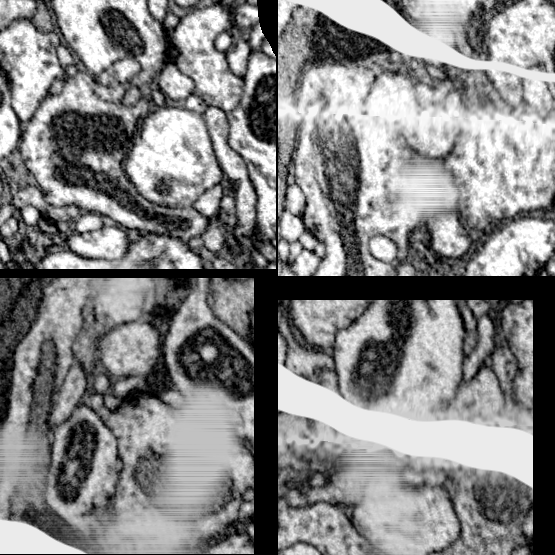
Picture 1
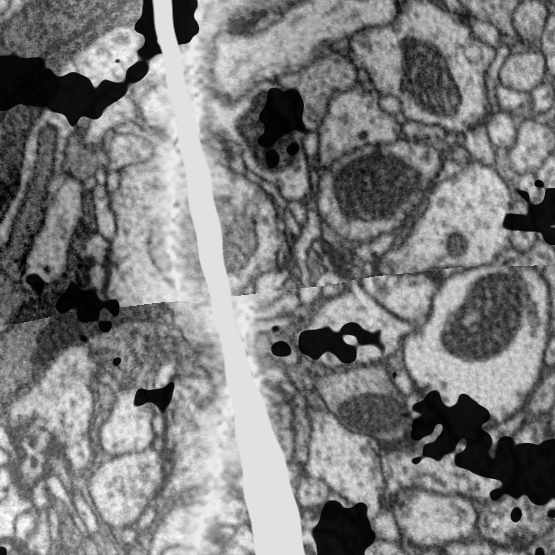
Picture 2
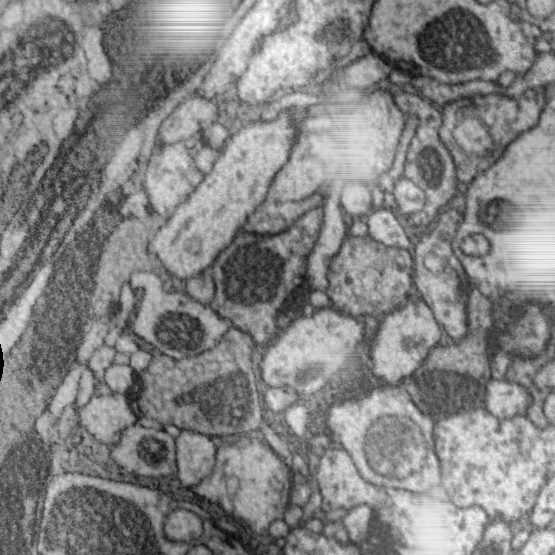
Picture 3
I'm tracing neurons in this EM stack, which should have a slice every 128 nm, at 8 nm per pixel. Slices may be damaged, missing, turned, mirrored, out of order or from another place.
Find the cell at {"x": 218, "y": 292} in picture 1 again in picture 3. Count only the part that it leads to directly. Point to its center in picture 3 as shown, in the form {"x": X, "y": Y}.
{"x": 371, "y": 132}

